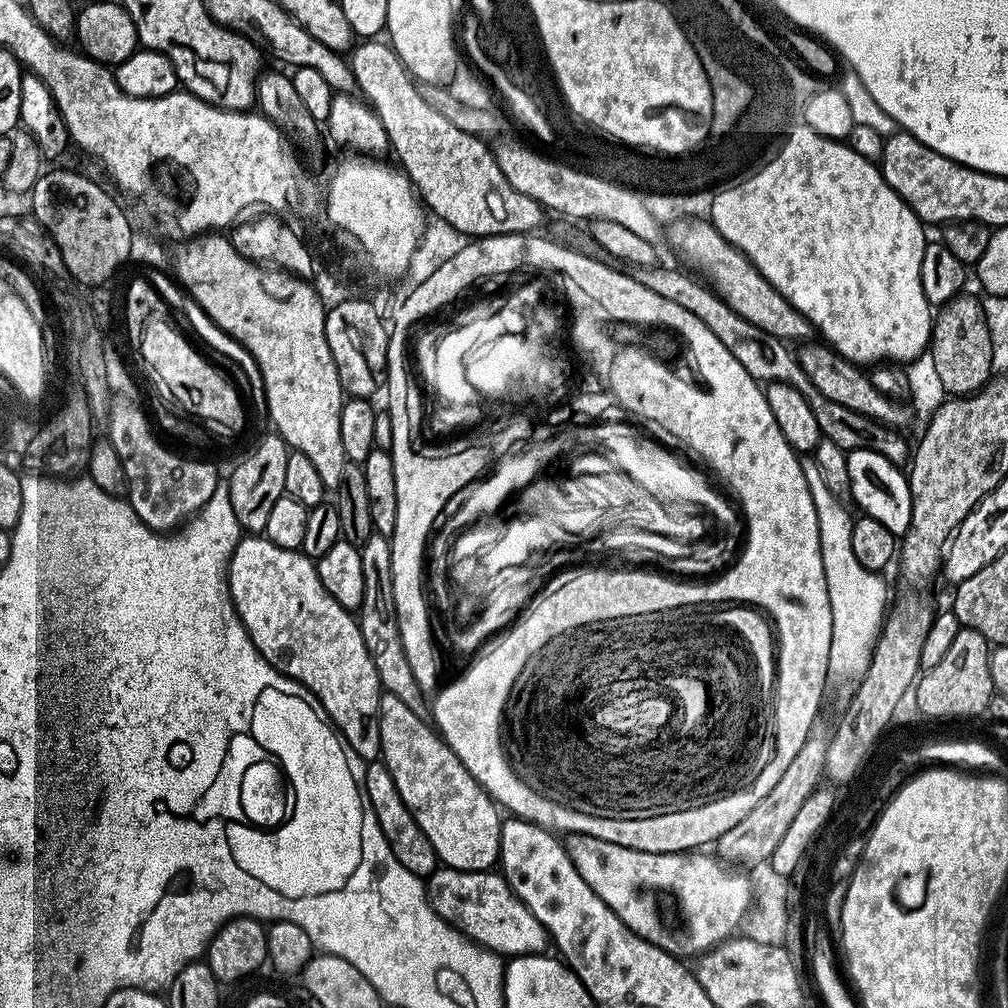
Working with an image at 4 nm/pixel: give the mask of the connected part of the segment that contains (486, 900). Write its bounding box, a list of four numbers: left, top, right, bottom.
[427,866,550,958]

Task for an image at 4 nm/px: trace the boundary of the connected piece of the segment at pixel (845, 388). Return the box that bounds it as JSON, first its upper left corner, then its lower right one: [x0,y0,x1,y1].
[798,342,912,429]

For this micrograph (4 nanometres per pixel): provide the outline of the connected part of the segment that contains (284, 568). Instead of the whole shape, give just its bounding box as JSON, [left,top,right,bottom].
[228,534,380,762]

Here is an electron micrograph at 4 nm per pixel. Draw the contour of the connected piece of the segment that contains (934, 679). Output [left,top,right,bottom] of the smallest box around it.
[914,626,994,722]

